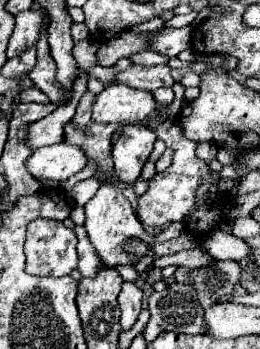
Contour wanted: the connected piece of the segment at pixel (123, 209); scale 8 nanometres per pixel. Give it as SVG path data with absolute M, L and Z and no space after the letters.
M100 185L98 193L86 203L86 231L90 235L90 241L92 245L96 247L96 253L100 255L100 259L106 263L106 265L116 265L116 263L126 263L130 265L132 263L132 255L128 255L124 249L122 249L122 241L128 239L128 237L140 237L147 245L151 246L155 241L168 241L180 237L185 229L185 225L182 222L174 222L170 228L165 232L160 233L157 236L148 235L142 227L142 223L136 219L134 215L134 209L130 207L128 199L122 195L122 191L116 187L116 185Z

